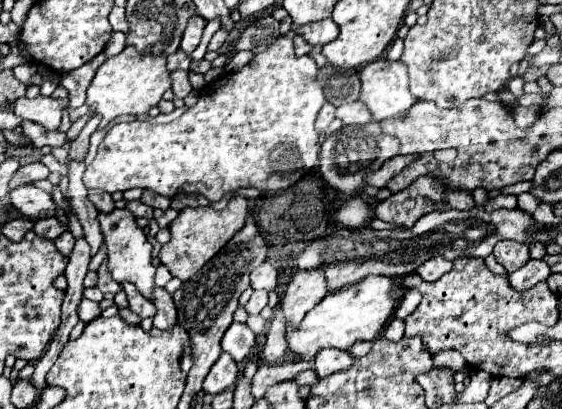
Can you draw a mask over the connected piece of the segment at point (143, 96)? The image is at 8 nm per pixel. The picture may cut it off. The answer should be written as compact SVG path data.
M125 47L119 55L109 57L99 67L99 71L95 73L95 79L91 81L91 85L87 89L85 105L69 111L71 121L77 121L79 117L87 115L91 107L95 107L93 115L101 115L99 129L105 129L115 117L129 115L129 113L133 113L133 115L147 113L153 105L157 105L161 101L163 93L171 87L169 71L165 65L167 65L165 57L151 57L151 53L145 53L145 57L143 57L143 55L135 53L135 49Z

